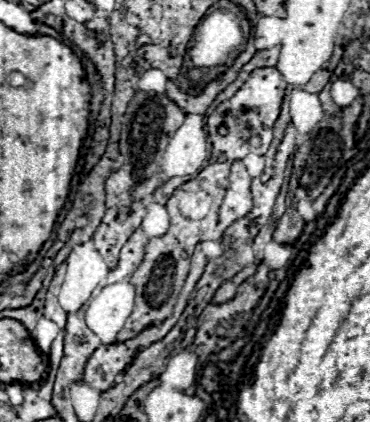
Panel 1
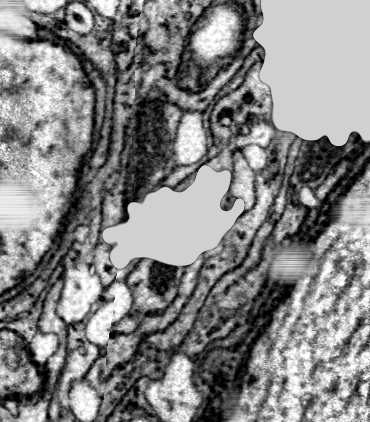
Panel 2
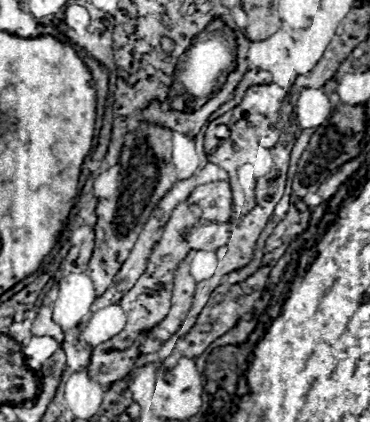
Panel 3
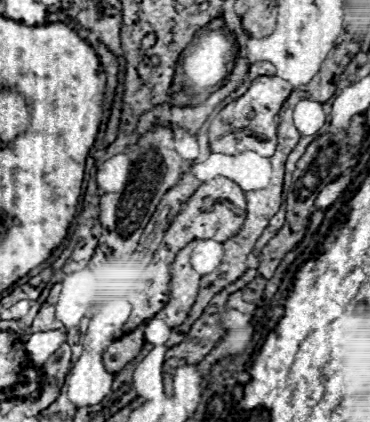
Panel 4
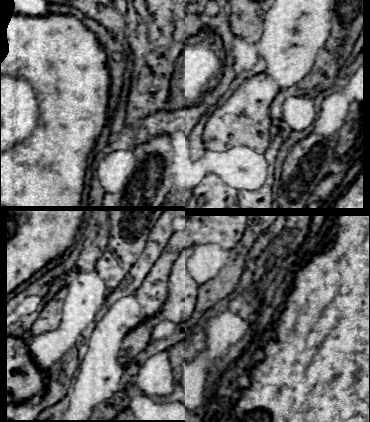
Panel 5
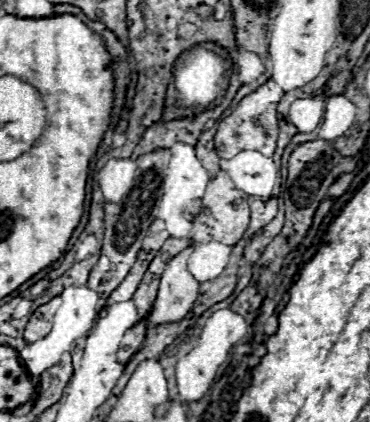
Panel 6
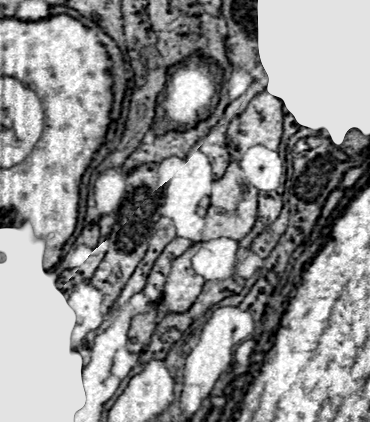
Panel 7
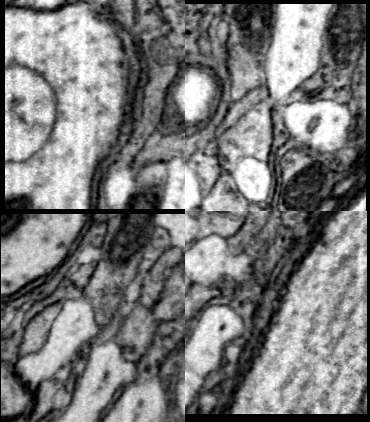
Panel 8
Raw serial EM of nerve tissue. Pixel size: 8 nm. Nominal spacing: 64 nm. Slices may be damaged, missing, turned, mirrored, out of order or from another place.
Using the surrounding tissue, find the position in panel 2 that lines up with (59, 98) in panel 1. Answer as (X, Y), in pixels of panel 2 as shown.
(58, 107)

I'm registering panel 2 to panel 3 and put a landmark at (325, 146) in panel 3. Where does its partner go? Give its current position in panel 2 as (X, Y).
(322, 147)

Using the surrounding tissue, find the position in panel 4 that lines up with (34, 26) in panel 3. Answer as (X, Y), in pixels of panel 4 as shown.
(38, 16)

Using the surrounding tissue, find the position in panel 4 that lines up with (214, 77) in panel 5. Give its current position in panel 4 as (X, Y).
(222, 81)

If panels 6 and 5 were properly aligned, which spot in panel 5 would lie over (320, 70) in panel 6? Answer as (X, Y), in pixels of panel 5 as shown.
(312, 66)

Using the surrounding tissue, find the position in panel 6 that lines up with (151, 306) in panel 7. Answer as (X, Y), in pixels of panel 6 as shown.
(144, 312)

